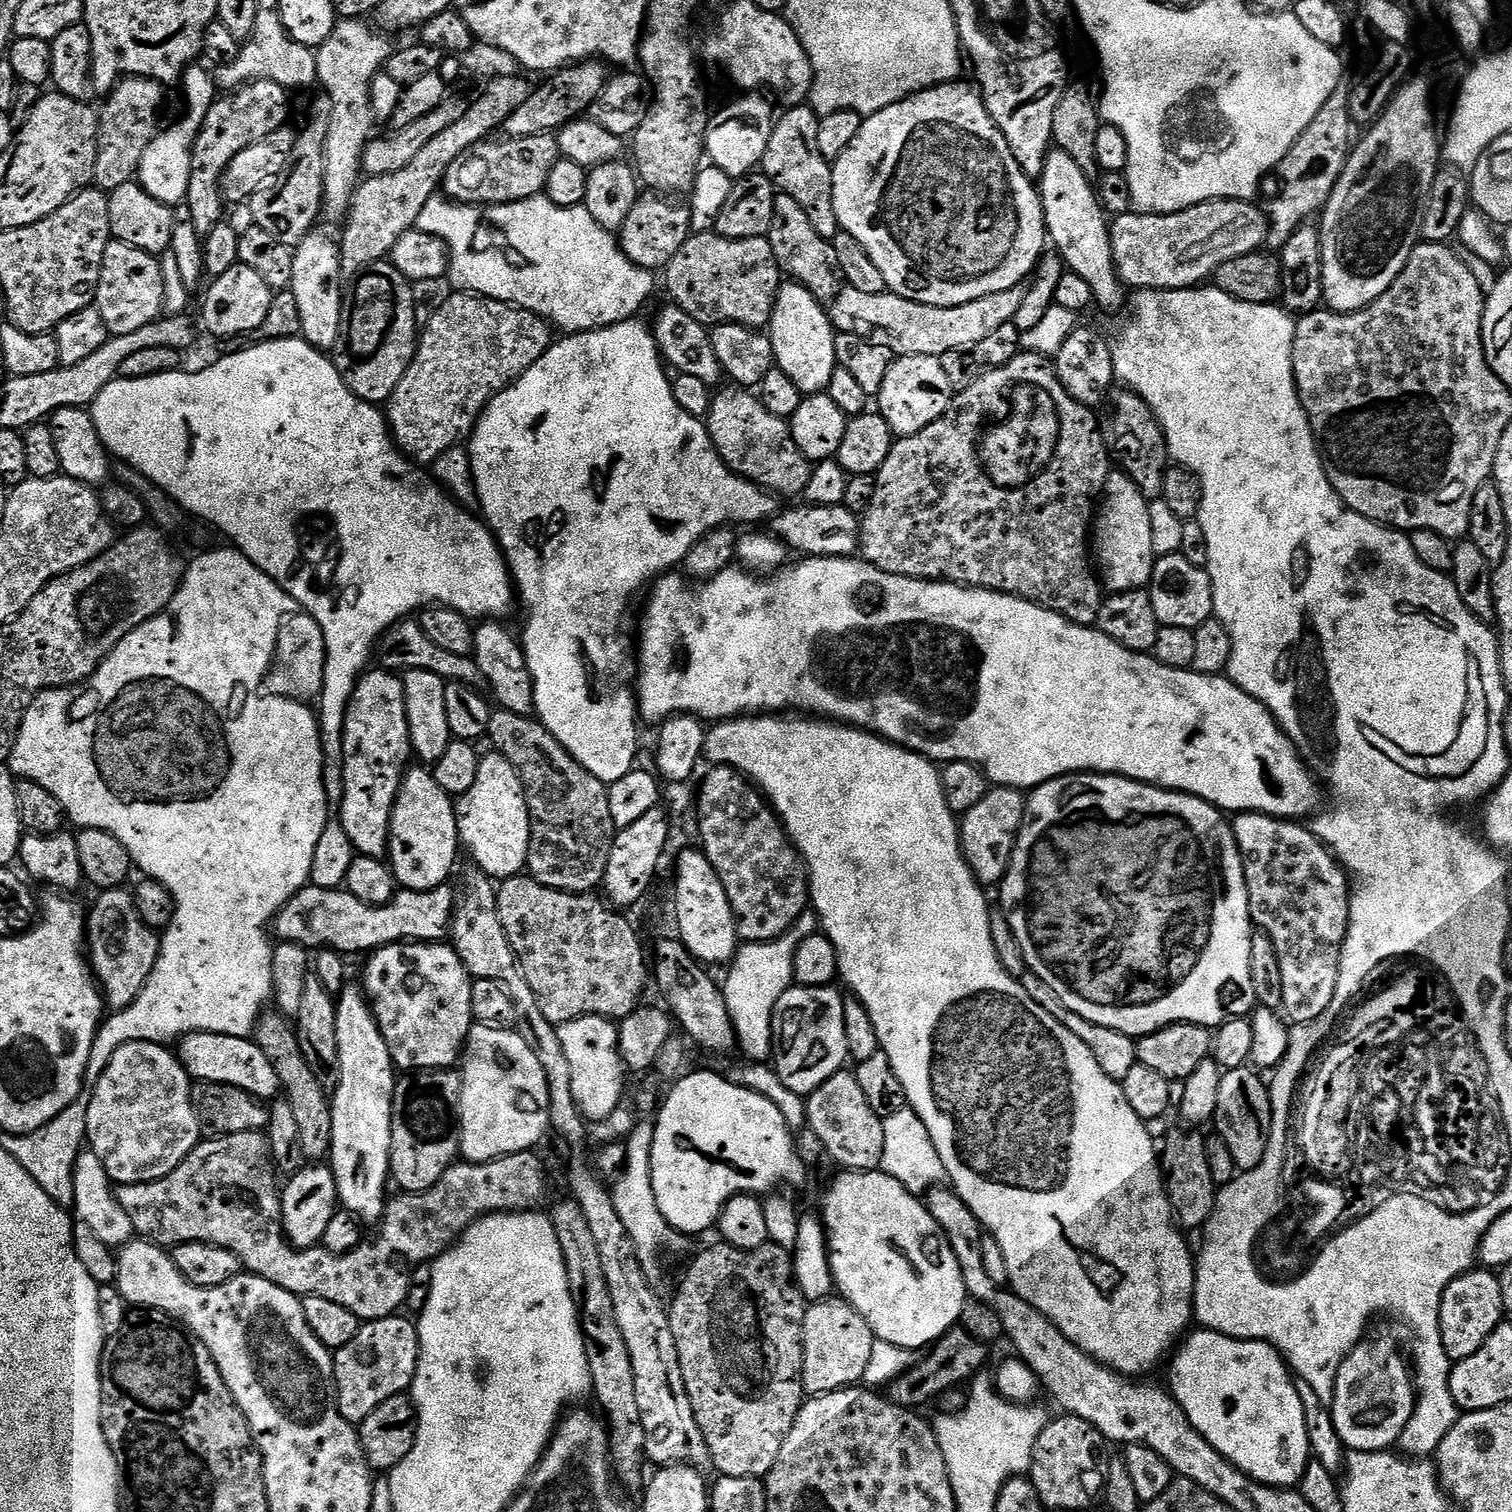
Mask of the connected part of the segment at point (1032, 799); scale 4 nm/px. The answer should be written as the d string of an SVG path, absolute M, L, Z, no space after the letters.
M1081 772L1059 776L1057 780L1031 789L1026 796L1024 817L1020 833L1016 836L1012 861L1008 863L1008 873L998 885L999 907L1010 922L1010 930L1014 930L1018 937L1018 946L1022 946L1028 971L1042 978L1042 982L1058 994L1061 1002L1074 1010L1074 1014L1082 1014L1086 1022L1118 1030L1133 1038L1154 1034L1159 1028L1171 1024L1200 1024L1215 1030L1227 1020L1247 1017L1257 1007L1254 982L1250 978L1250 942L1254 925L1248 909L1242 858L1231 823L1224 819L1226 816L1221 809L1196 796L1142 784L1124 776Z

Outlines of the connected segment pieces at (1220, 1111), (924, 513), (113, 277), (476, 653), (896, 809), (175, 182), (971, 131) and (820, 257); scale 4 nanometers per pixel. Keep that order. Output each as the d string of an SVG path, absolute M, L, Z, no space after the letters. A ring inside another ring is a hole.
M1248 1066L1229 1068L1224 1072L1222 1086L1218 1086L1214 1132L1230 1146L1230 1155L1240 1172L1249 1172L1262 1162L1272 1129L1272 1094L1269 1085L1265 1081L1263 1084L1255 1074Z
M1021 351L1020 355L1015 356L1006 366L992 368L988 372L983 372L970 386L959 389L953 395L952 404L938 418L935 423L926 426L913 436L901 436L893 443L889 456L878 472L875 474L876 489L874 499L870 501L870 506L865 510L860 521L860 547L859 555L878 570L886 574L895 576L908 576L912 580L942 580L950 584L963 584L966 588L988 588L992 592L1005 592L1008 596L1017 596L1023 600L1029 600L1035 604L1041 604L1046 610L1057 612L1059 616L1065 616L1070 622L1083 624L1085 626L1095 625L1098 618L1098 610L1103 606L1106 599L1105 589L1102 581L1094 571L1093 561L1090 559L1090 529L1094 523L1094 502L1099 501L1103 491L1104 483L1110 471L1110 457L1108 447L1104 445L1104 439L1100 433L1100 422L1097 413L1093 409L1087 408L1085 404L1079 404L1062 386L1062 382L1056 377L1054 364L1047 356L1041 356L1039 352ZM1018 380L1035 381L1044 388L1051 389L1052 396L1056 397L1056 404L1060 407L1060 417L1063 417L1063 436L1061 437L1060 451L1053 460L1052 468L1032 484L1032 488L1024 488L1024 492L1000 492L1000 488L992 488L984 476L980 475L979 468L976 468L976 456L972 456L972 445L975 440L976 431L982 423L986 413L1000 415L1004 412L1007 405L1004 405L1004 387L1007 384L1016 383Z
M115 238L106 246L94 307L98 314L102 314L102 322L106 322L111 335L131 334L161 315L160 307L164 304L164 272L156 260L159 259L153 253L131 248Z
M488 618L475 625L472 634L472 656L484 676L484 684L490 696L492 691L491 699L507 713L531 717L536 707L534 682L530 678L521 641L517 637L515 640L500 624L503 623L499 619Z
M745 714L713 723L704 737L707 763L735 768L749 777L771 804L772 811L780 817L792 845L804 857L804 867L808 869L810 908L816 913L823 935L828 936L836 947L839 979L848 983L852 991L849 993L864 1005L874 1022L880 1047L890 1058L890 1066L894 1066L894 1074L898 1074L902 1090L906 1090L908 1107L914 1109L918 1118L922 1118L926 1130L930 1130L934 1150L938 1150L938 1158L942 1158L951 1187L979 1218L985 1233L1002 1246L1011 1291L1030 1302L1034 1310L1046 1314L1046 1318L1050 1318L1050 1322L1054 1322L1054 1326L1058 1326L1058 1330L1062 1330L1074 1346L1093 1356L1099 1364L1114 1369L1121 1376L1133 1378L1143 1377L1143 1372L1154 1371L1160 1359L1164 1355L1165 1359L1177 1347L1178 1341L1193 1323L1196 1261L1193 1249L1191 1252L1184 1241L1185 1233L1172 1215L1172 1204L1168 1200L1162 1164L1158 1159L1158 1144L1150 1138L1147 1123L1130 1110L1123 1087L1110 1079L1102 1066L1098 1066L1094 1054L1086 1050L1086 1042L1082 1042L1082 1038L1074 1038L1074 1034L1070 1034L1070 1030L1066 1030L1054 1014L1042 1010L1042 1006L1026 994L1023 983L1017 977L1006 974L1002 962L998 962L994 942L990 942L990 905L984 897L985 889L973 874L972 867L964 861L958 820L950 806L946 806L946 798L942 794L940 768L927 756L891 744L874 732L827 718L791 720L788 716L791 715Z
M199 64L189 65L181 77L180 86L186 89L186 112L182 120L170 130L157 133L150 146L142 156L137 172L138 182L152 198L163 204L175 206L187 199L190 166L192 165L192 144L206 118L210 106L218 96L218 86L210 72L206 72Z
M949 82L938 84L934 88L926 88L923 92L915 92L905 100L899 100L897 104L891 104L872 113L861 123L858 134L854 134L854 142L850 142L850 146L846 146L846 150L842 150L842 154L832 164L834 178L832 201L834 214L838 214L841 232L850 234L858 242L858 246L866 250L870 262L878 266L887 291L919 304L943 308L962 306L966 302L986 298L986 294L998 294L1002 290L1021 287L1035 273L1036 265L1046 252L1044 207L1037 185L1029 180L1022 166L1014 162L1014 154L1010 154L1010 146L1006 146L1006 138L997 130L995 122L990 118L979 91L975 87L967 88L960 83Z
M777 195L774 202L774 222L770 222L767 238L785 277L810 290L810 294L814 294L814 298L821 302L831 302L840 293L842 277L839 273L838 254L834 254L831 240L822 238L822 234L818 234L818 230L810 226L810 218L806 218L802 206L798 206L794 198Z

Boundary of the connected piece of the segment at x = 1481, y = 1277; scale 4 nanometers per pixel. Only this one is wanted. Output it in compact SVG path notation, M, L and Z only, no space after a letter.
M1473 1270L1454 1278L1454 1282L1446 1286L1440 1303L1440 1337L1448 1359L1455 1362L1470 1358L1503 1320L1502 1286L1495 1271Z

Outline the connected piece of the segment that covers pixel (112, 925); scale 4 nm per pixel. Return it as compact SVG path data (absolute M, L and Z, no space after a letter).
M127 887L105 888L99 893L96 905L86 912L86 959L90 971L104 997L109 1009L128 1008L142 994L150 974L160 957L160 936L157 929L146 926L134 906L134 898Z

